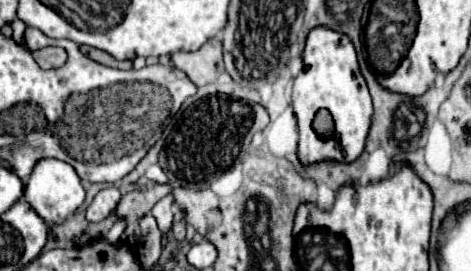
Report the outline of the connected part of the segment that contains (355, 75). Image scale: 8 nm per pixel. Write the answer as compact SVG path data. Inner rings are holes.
M315 26L307 36L303 62L305 66L297 74L293 84L293 110L299 122L299 160L303 164L313 164L327 158L353 162L365 148L365 138L373 114L371 96L367 82L359 70L355 46L347 34L331 30L327 26ZM319 108L327 108L333 116L335 128L329 138L319 136L311 126L309 116L315 116Z

